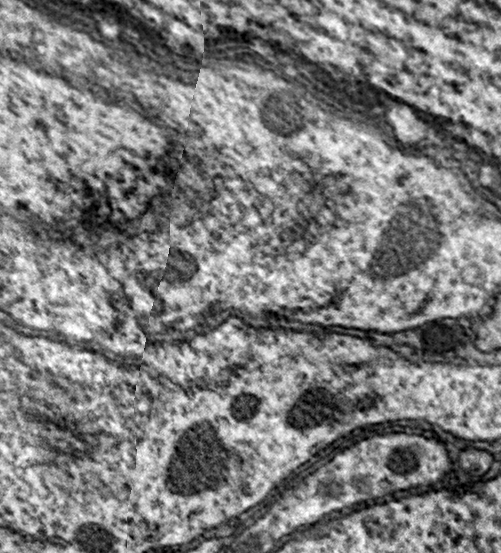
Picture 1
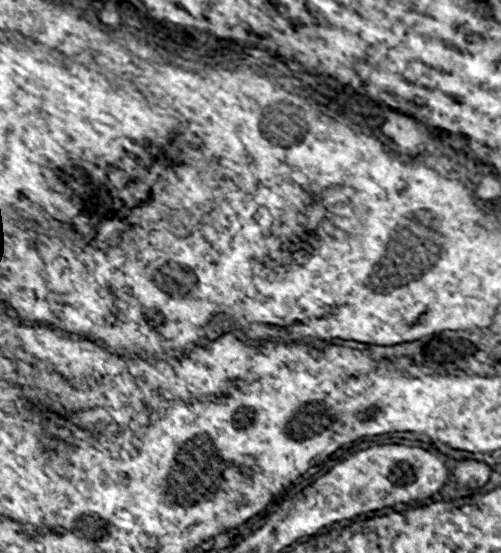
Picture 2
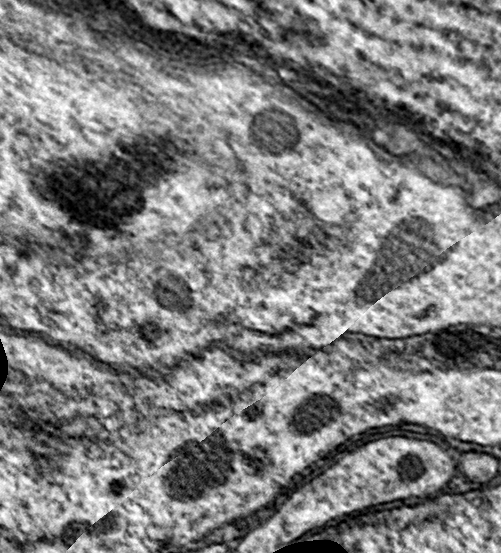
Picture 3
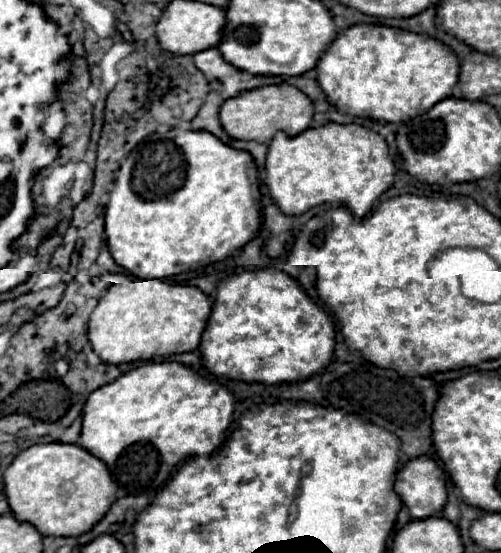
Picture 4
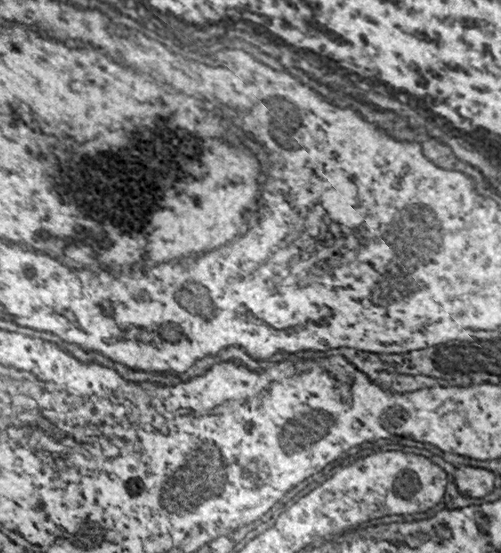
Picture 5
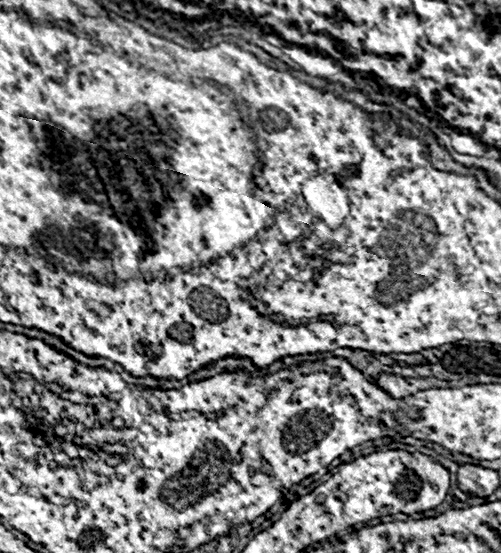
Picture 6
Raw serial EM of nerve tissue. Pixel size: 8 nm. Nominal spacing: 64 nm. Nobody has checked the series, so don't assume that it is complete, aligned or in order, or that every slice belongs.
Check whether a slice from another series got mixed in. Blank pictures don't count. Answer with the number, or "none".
4

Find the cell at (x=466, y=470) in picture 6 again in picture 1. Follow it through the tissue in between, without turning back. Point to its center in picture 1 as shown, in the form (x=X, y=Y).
(x=478, y=463)

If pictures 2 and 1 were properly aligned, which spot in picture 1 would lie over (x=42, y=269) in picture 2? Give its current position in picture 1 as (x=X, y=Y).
(x=41, y=280)

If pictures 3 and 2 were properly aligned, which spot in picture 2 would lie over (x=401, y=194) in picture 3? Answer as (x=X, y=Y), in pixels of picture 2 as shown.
(x=410, y=186)

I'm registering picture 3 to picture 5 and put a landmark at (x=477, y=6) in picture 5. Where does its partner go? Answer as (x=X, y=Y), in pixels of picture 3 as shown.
(x=475, y=20)

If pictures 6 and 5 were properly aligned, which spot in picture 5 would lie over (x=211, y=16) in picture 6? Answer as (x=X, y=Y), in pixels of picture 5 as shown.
(x=217, y=14)

